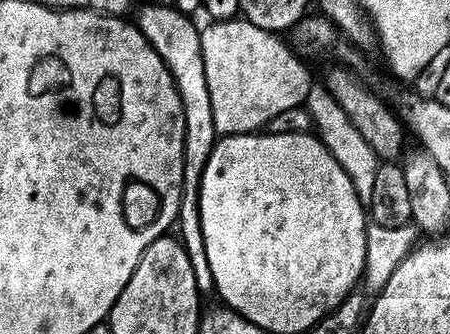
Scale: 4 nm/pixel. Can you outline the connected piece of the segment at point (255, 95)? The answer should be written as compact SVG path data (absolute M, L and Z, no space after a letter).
M244 19L215 21L206 26L201 29L203 71L207 71L211 115L215 119L218 134L230 137L240 133L255 133L264 130L275 115L304 106L315 78L309 74L309 69L305 66L308 64L293 52L288 40L282 39L278 34L268 33L263 27L255 27L255 23Z

